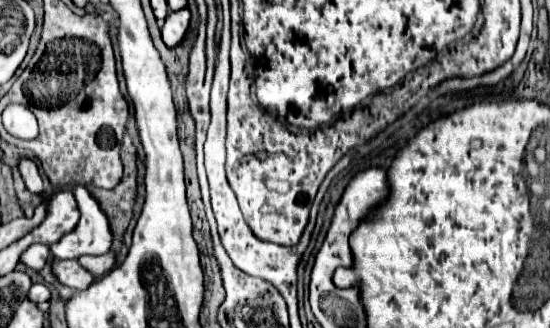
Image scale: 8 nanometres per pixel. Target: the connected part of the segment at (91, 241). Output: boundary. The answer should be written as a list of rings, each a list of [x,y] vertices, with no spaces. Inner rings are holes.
[[[72,187],[76,193],[76,205],[80,221],[74,231],[66,233],[60,241],[52,243],[52,255],[58,259],[78,259],[82,255],[104,255],[112,245],[112,231],[106,215],[98,207],[96,199],[82,187]]]

